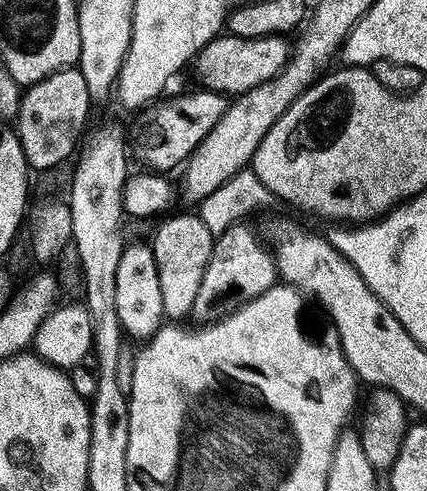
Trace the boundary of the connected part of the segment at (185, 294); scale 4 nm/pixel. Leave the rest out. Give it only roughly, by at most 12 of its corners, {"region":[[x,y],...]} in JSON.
{"region":[[195,213],[150,238],[164,313],[192,313],[214,237]]}

